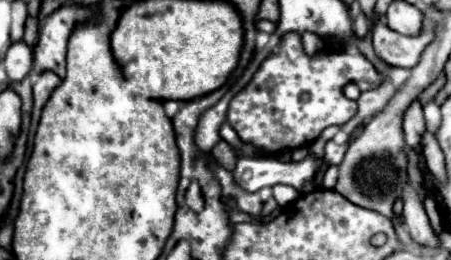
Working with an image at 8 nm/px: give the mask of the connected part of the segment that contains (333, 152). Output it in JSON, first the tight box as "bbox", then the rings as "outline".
{"bbox":[323,141,347,165],"outline":[[[327,141],[323,161],[329,163],[329,165],[339,165],[339,161],[343,161],[343,155],[345,155],[346,151],[347,143],[343,143],[343,145],[335,145],[333,141]]]}

